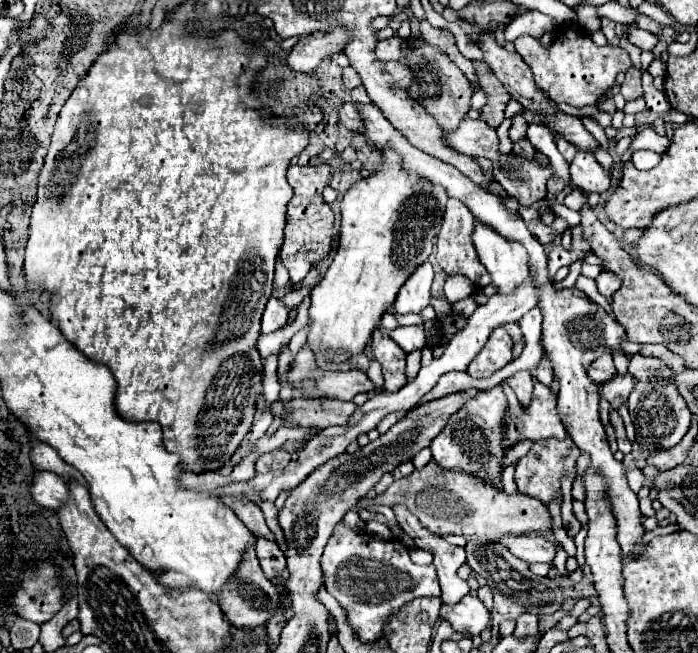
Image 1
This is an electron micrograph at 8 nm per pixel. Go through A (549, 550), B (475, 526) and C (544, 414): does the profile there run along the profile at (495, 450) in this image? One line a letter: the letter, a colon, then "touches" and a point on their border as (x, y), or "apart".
A: apart
B: touches (460, 470)
C: touches (502, 437)

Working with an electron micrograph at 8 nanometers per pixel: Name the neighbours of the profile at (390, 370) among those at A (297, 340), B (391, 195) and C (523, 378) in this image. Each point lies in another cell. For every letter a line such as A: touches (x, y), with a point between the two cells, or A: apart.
A: apart
B: touches (373, 332)
C: apart

